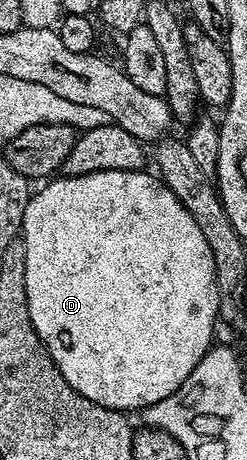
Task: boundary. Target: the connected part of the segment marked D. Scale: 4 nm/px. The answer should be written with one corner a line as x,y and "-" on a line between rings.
149,171
93,172
83,176
62,176
43,183
42,189
35,191
26,204
22,215
22,226
25,231
26,246
26,293
28,294
28,310
32,318
32,326
42,340
42,345
50,351
50,357
56,362
60,374
84,398
92,398
105,408
119,410
141,410
149,404
168,398
196,370
196,362
204,358
204,354
212,347
210,339
214,336
214,323
220,320
220,293
216,266
212,258
212,250
204,234
200,234
200,226
196,226
196,218
184,210
180,198
172,194
157,175

